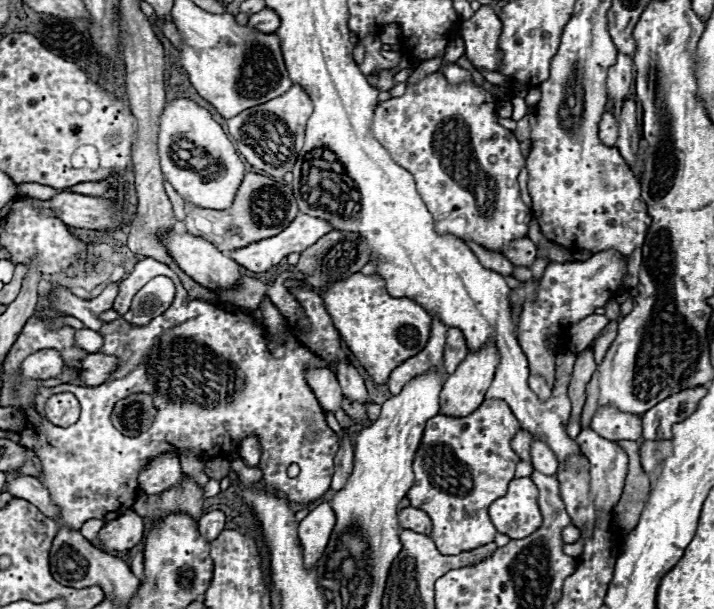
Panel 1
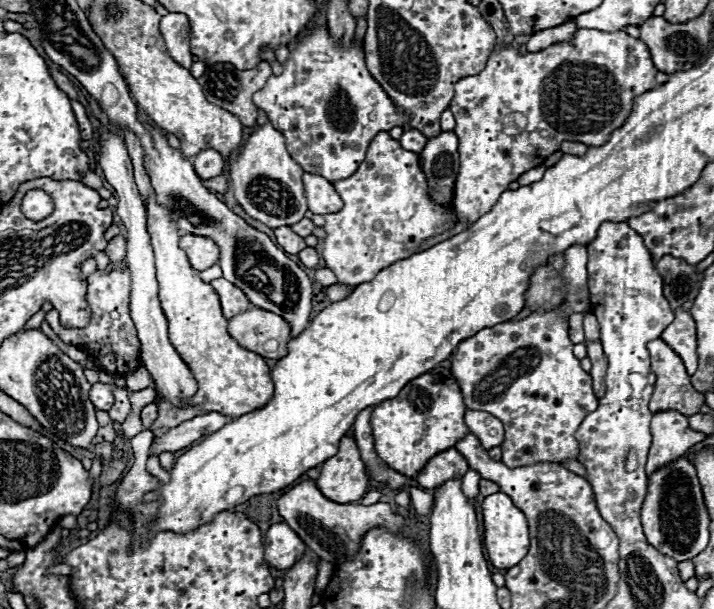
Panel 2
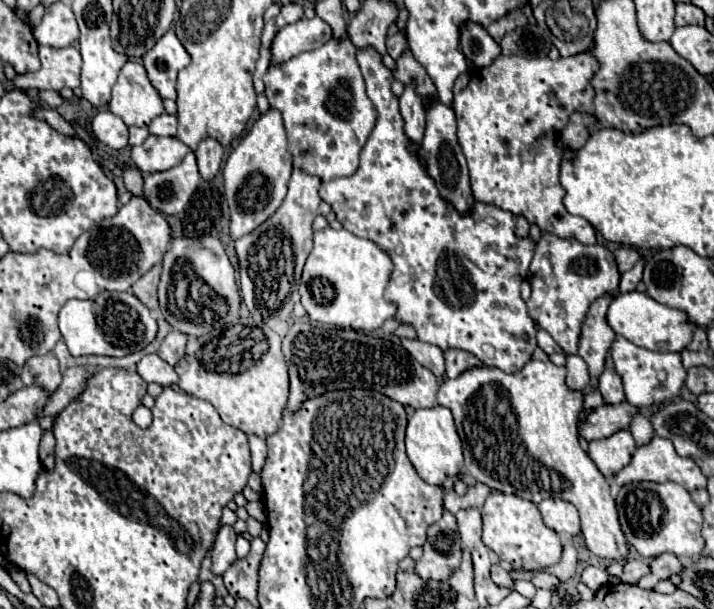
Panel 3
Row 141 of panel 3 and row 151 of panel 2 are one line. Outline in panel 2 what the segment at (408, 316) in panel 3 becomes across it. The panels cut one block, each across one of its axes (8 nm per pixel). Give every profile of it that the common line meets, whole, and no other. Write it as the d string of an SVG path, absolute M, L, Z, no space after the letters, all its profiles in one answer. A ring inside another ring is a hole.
M388 132L372 140L366 160L350 178L334 182L334 188L344 200L344 208L324 216L328 236L322 258L340 284L358 286L360 282L370 282L384 266L418 252L422 240L442 234L458 222L452 208L436 206L428 198L428 182L420 170L418 156L404 150Z

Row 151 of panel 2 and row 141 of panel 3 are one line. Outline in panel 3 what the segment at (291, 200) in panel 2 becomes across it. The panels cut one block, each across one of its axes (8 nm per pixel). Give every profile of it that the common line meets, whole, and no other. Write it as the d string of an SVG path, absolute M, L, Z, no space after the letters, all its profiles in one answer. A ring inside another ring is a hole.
M270 108L254 122L248 136L244 136L228 156L222 174L224 197L230 206L230 238L236 242L266 222L286 196L286 186L292 174L292 156L288 152L286 132L278 110Z

